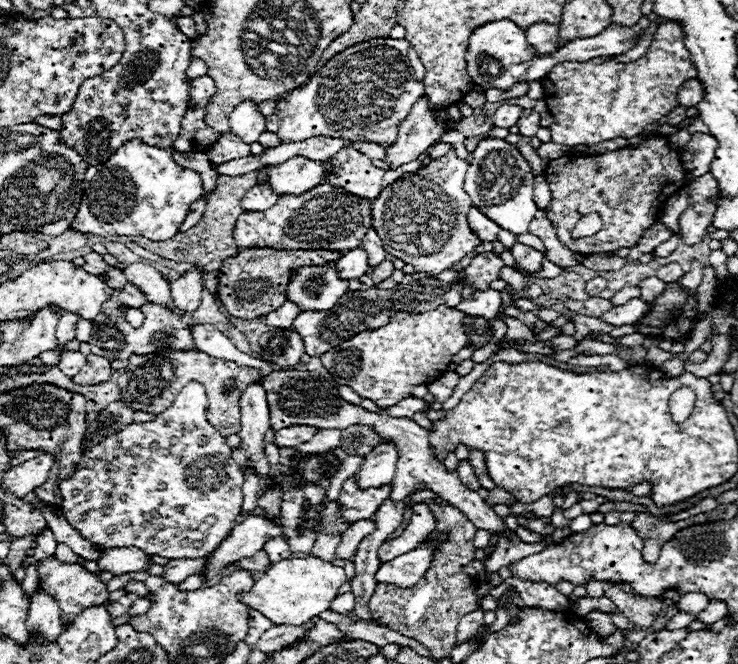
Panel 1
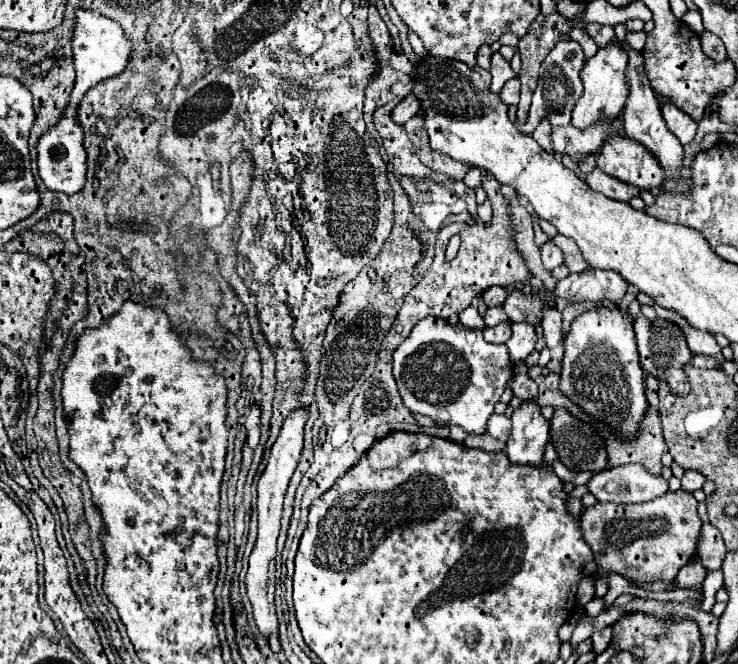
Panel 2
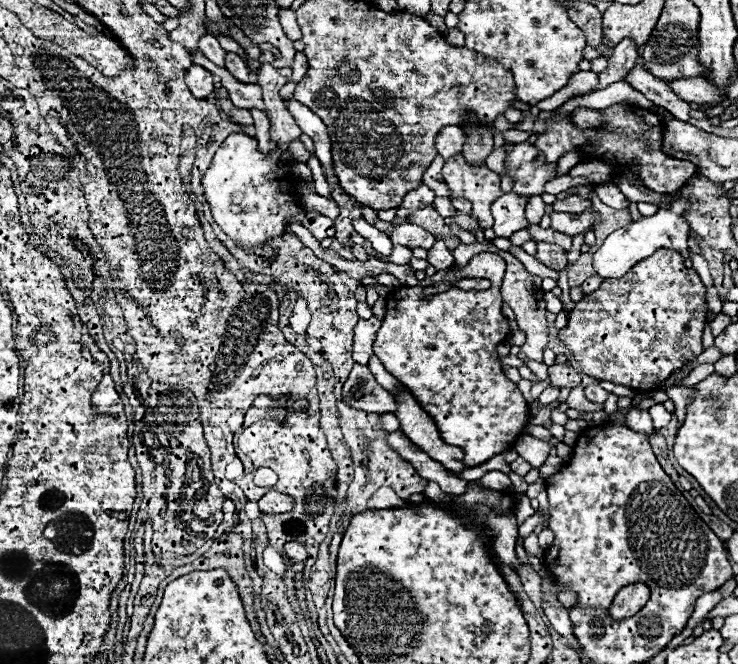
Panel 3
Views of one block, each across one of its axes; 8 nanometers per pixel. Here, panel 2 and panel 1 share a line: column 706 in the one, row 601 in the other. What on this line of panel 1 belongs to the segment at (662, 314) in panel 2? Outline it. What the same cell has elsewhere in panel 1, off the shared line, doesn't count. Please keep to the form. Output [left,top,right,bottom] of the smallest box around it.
[330,592,354,614]

